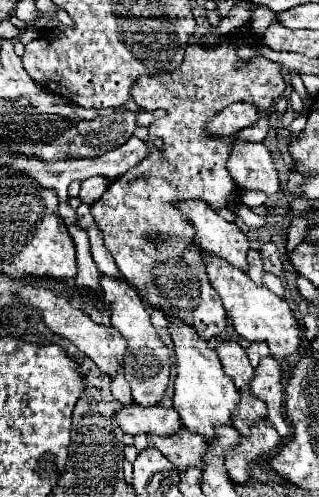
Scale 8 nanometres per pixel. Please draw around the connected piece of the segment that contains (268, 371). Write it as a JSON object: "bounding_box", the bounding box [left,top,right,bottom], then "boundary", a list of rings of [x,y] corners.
{"bounding_box":[252,357,292,439],"boundary":[[[274,357],[262,359],[260,367],[254,373],[252,395],[262,399],[268,405],[268,421],[276,427],[276,431],[288,439],[292,435],[292,425],[284,417],[282,409],[282,395],[284,395],[284,385],[282,385],[282,367]]]}

